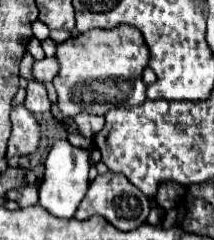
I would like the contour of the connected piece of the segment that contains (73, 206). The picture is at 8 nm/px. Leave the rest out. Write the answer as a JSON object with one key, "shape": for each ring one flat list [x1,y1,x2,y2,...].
{"shape":[[67,140,55,142,45,162,45,180,39,186,39,204,57,218,73,218,89,188,89,152,73,148]]}

